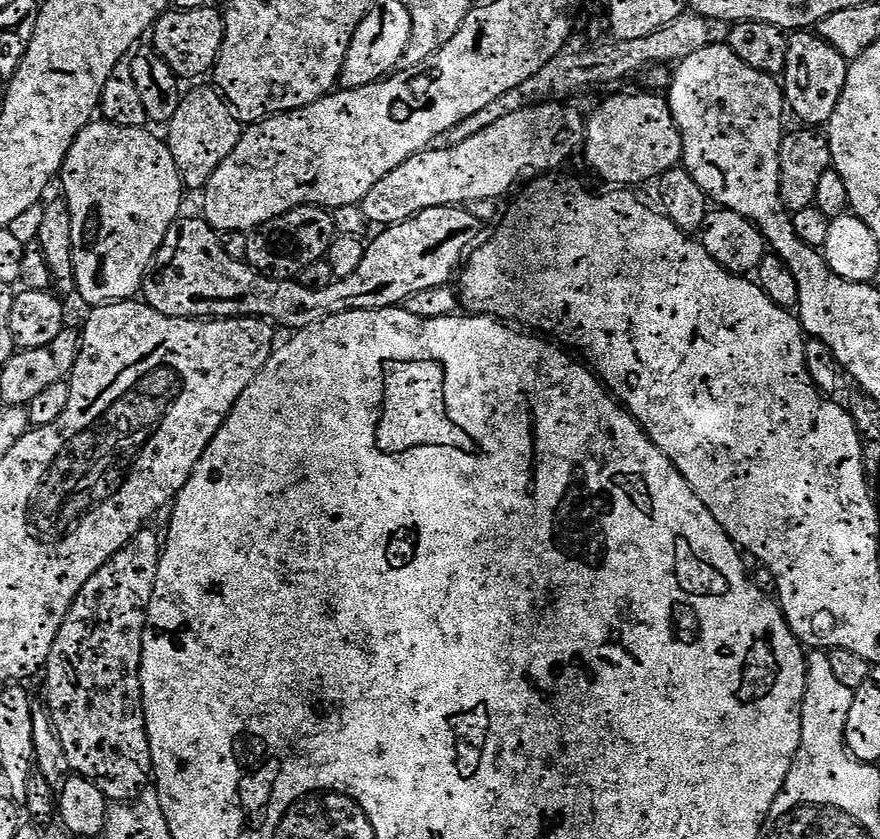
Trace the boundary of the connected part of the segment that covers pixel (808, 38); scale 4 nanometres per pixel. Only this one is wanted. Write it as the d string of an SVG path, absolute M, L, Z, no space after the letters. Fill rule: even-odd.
M796 30L788 36L788 58L782 77L784 99L787 107L804 126L824 126L832 119L846 86L850 61L834 46L830 46L812 30Z

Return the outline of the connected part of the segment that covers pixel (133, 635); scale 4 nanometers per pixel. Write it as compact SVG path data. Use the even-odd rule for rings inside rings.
M143 528L118 554L100 567L72 603L45 664L45 707L71 771L77 776L95 780L112 802L135 800L153 779L152 755L142 709L141 654L161 550L161 537L159 540L150 528ZM126 703L134 709L127 710Z

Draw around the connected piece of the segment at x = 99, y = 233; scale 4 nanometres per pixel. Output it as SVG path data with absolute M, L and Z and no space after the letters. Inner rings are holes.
M93 122L88 124L78 134L78 138L70 146L66 154L66 162L60 168L60 176L64 180L63 199L67 201L70 210L70 221L73 226L73 278L75 280L75 295L80 295L88 303L88 306L99 306L101 304L117 304L123 300L131 300L141 295L144 281L148 279L148 273L153 267L158 250L170 230L170 226L181 219L180 207L184 204L186 189L184 179L180 176L178 166L174 162L174 154L170 154L167 143L160 140L154 133L148 132L147 127L127 128L107 122Z

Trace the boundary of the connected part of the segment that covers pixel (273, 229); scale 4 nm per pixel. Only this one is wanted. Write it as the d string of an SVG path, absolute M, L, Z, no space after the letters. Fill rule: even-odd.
M304 205L261 227L258 232L260 240L254 238L248 241L244 256L264 277L275 280L297 279L306 266L327 257L337 234L331 211L316 205Z

